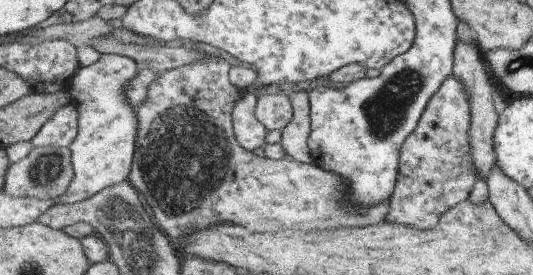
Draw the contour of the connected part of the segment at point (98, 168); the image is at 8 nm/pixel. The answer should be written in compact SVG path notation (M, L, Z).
M103 53L92 65L81 67L71 82L71 100L78 108L78 135L70 144L75 176L67 192L57 202L72 203L87 200L91 196L105 191L106 188L127 181L134 166L134 156L138 143L139 108L130 103L128 87L138 77L140 66L136 60L125 55Z

